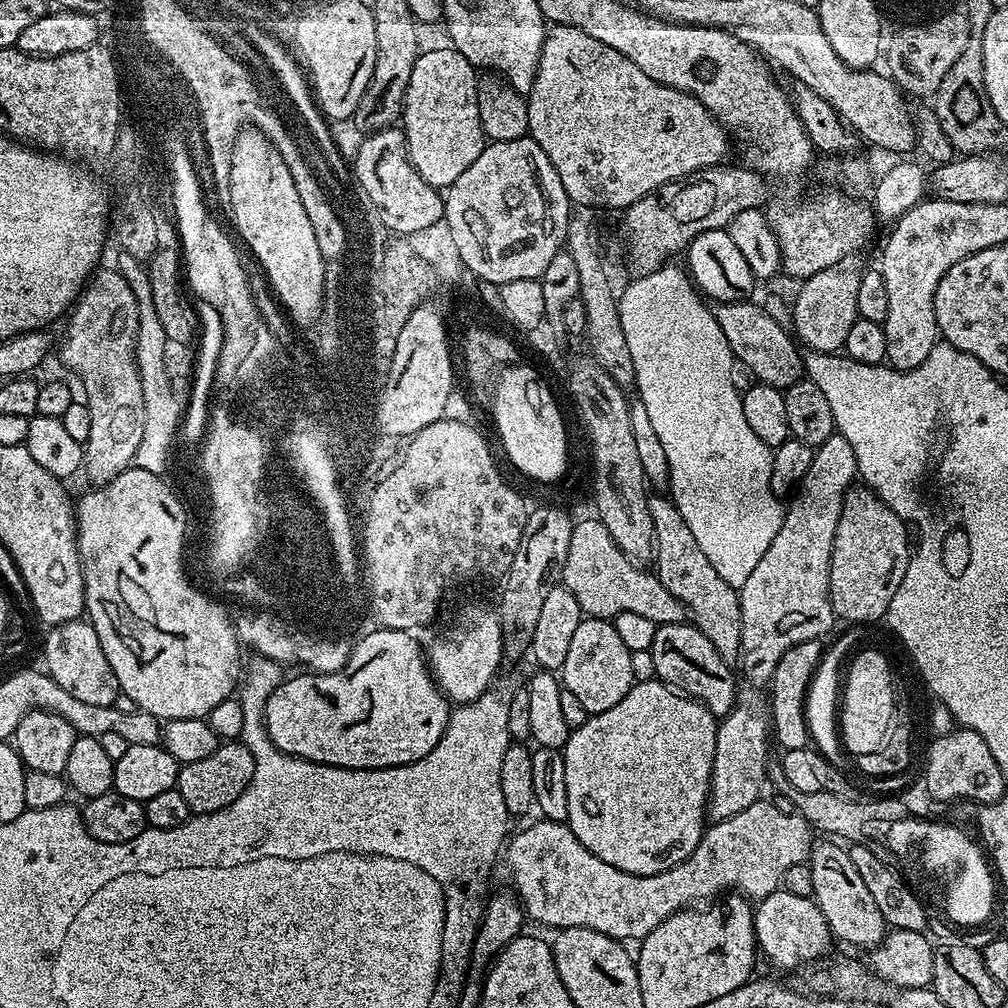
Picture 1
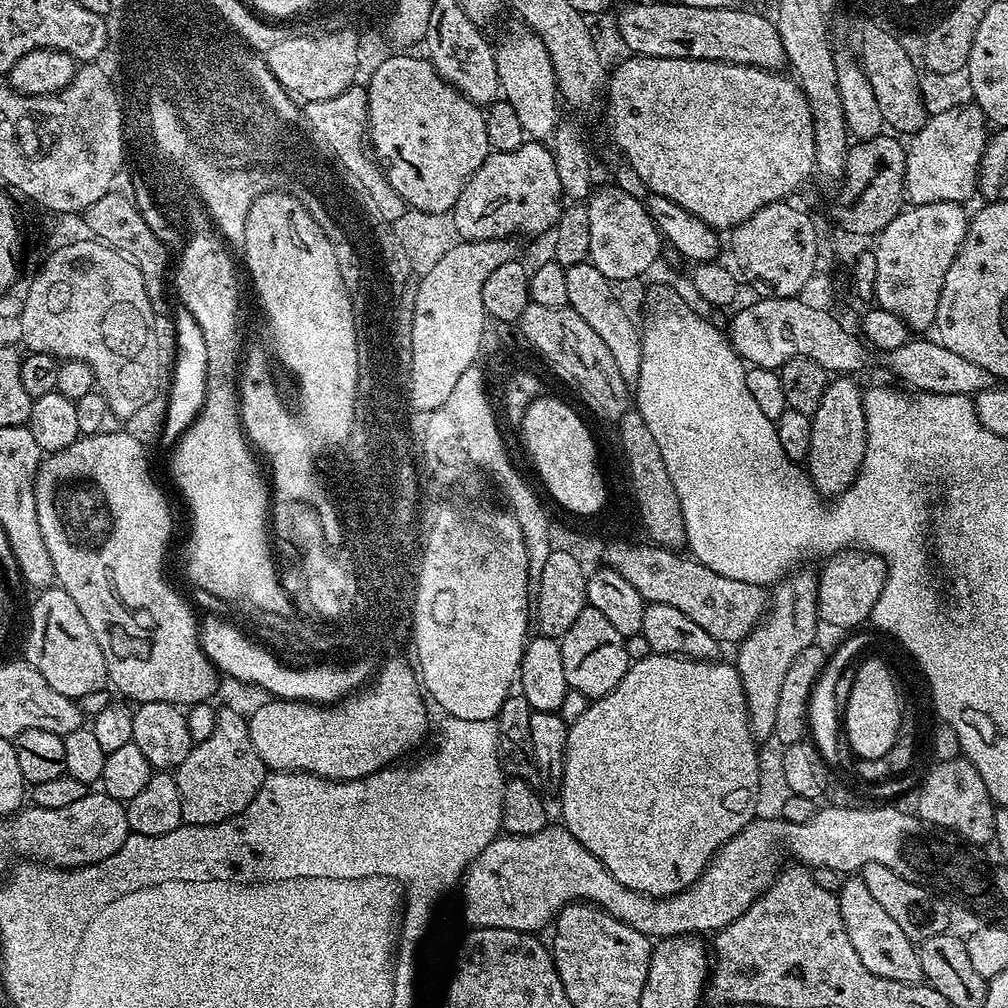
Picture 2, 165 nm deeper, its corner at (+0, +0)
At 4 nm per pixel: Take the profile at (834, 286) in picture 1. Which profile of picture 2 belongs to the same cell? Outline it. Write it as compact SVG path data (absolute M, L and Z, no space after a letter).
M974 102L933 111L927 122L907 141L904 195L912 204L954 202L964 204L978 192L980 163L988 144L990 125Z

